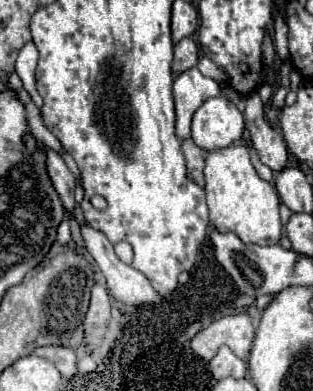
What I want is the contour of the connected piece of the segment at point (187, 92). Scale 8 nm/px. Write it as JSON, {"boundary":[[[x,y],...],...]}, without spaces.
{"boundary":[[[190,68],[174,80],[174,102],[176,102],[176,134],[178,138],[190,136],[190,122],[194,112],[212,96],[220,96],[222,88],[216,80],[200,74],[198,68]]]}

